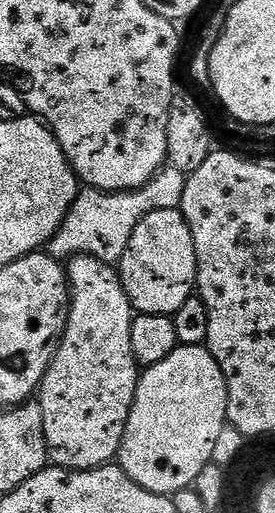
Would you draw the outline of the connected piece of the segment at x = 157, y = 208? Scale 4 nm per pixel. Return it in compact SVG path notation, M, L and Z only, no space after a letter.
M164 168L153 176L153 180L149 180L149 184L136 190L107 194L103 190L80 189L63 223L47 243L46 253L60 260L70 260L84 254L102 262L117 264L121 256L125 256L125 248L129 248L133 228L137 228L137 224L141 224L149 212L165 212L182 207L186 183L187 175L179 170Z

